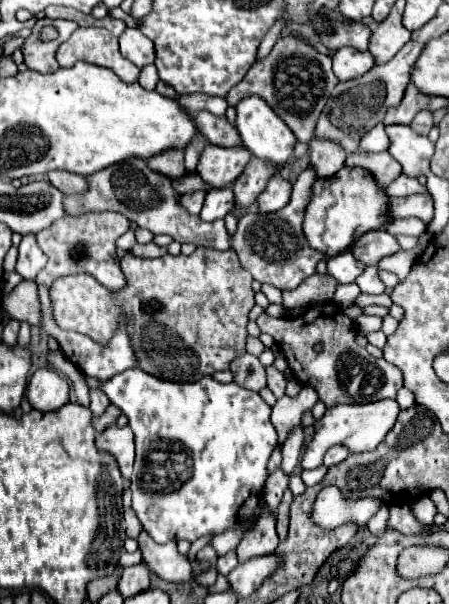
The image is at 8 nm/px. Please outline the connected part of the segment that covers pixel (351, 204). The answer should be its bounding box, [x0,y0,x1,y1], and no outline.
[302,167,388,255]

